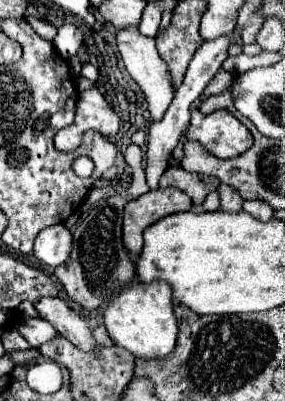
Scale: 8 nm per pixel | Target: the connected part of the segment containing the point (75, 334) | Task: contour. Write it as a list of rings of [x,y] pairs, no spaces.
[[[39,298],[39,302],[33,302],[33,306],[43,320],[47,320],[61,336],[75,342],[77,348],[95,350],[87,322],[61,298]]]

